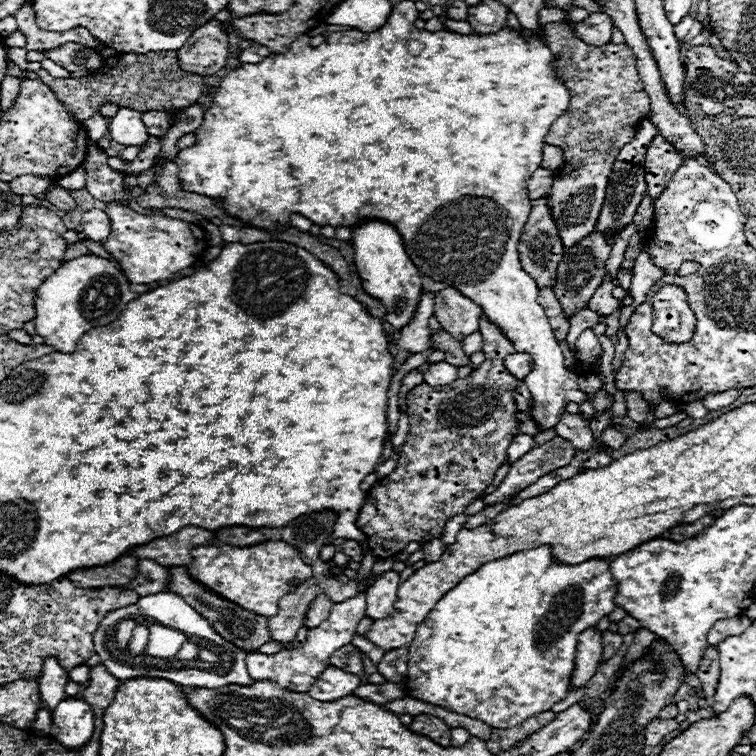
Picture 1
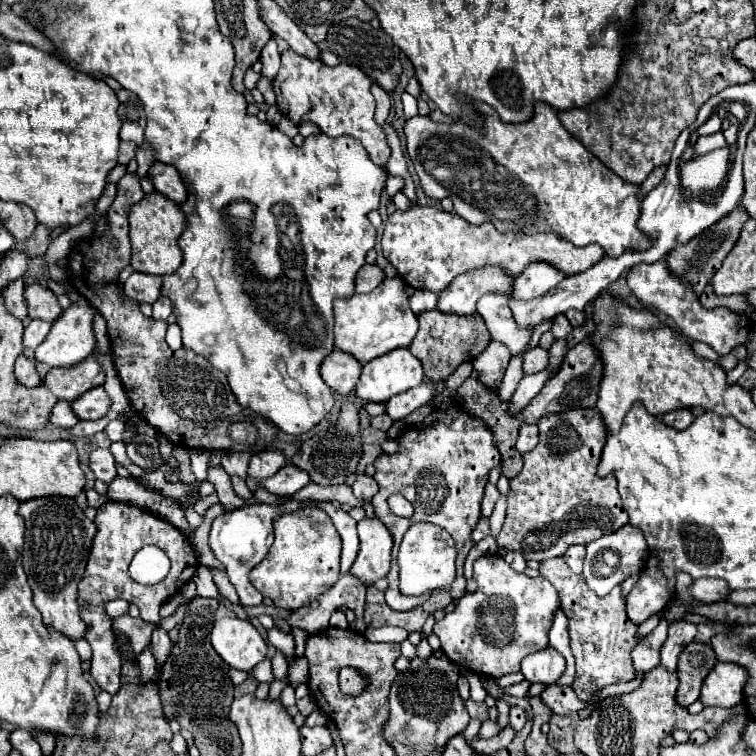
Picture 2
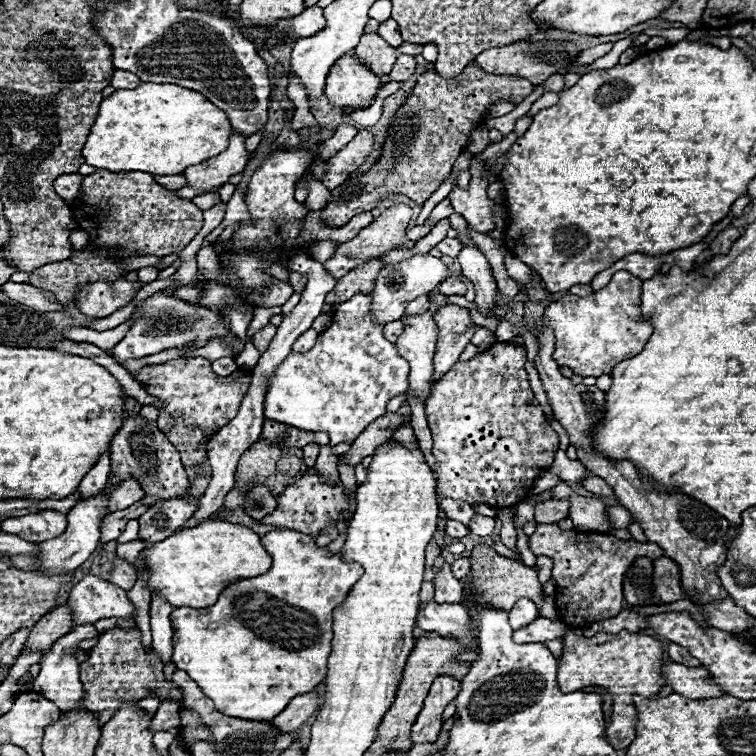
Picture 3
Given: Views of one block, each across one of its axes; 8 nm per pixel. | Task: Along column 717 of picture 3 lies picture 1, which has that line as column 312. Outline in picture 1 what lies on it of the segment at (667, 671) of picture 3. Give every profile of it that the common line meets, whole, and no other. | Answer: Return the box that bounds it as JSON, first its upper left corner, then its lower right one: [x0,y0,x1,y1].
[308,668,360,702]

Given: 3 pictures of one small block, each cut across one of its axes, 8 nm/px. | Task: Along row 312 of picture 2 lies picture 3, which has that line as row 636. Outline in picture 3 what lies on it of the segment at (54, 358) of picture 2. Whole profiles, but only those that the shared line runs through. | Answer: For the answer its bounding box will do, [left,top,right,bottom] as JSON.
[34,624,98,712]

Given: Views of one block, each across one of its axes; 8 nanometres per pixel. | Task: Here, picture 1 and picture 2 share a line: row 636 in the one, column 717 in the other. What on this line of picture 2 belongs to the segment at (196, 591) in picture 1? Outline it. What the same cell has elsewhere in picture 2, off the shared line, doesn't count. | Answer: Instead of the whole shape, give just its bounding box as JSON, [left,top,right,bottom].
[666,206,750,294]

